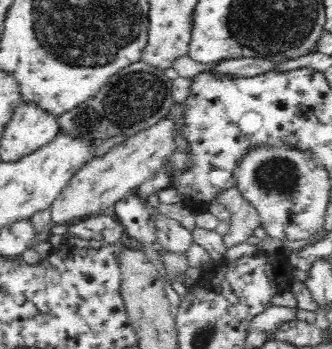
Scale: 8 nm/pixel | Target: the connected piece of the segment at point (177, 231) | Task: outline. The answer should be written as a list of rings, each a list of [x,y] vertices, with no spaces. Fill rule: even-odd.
[[[159,215],[156,227],[158,228],[156,247],[162,252],[169,250],[185,255],[191,249],[194,243],[192,231],[185,229],[180,222]]]

